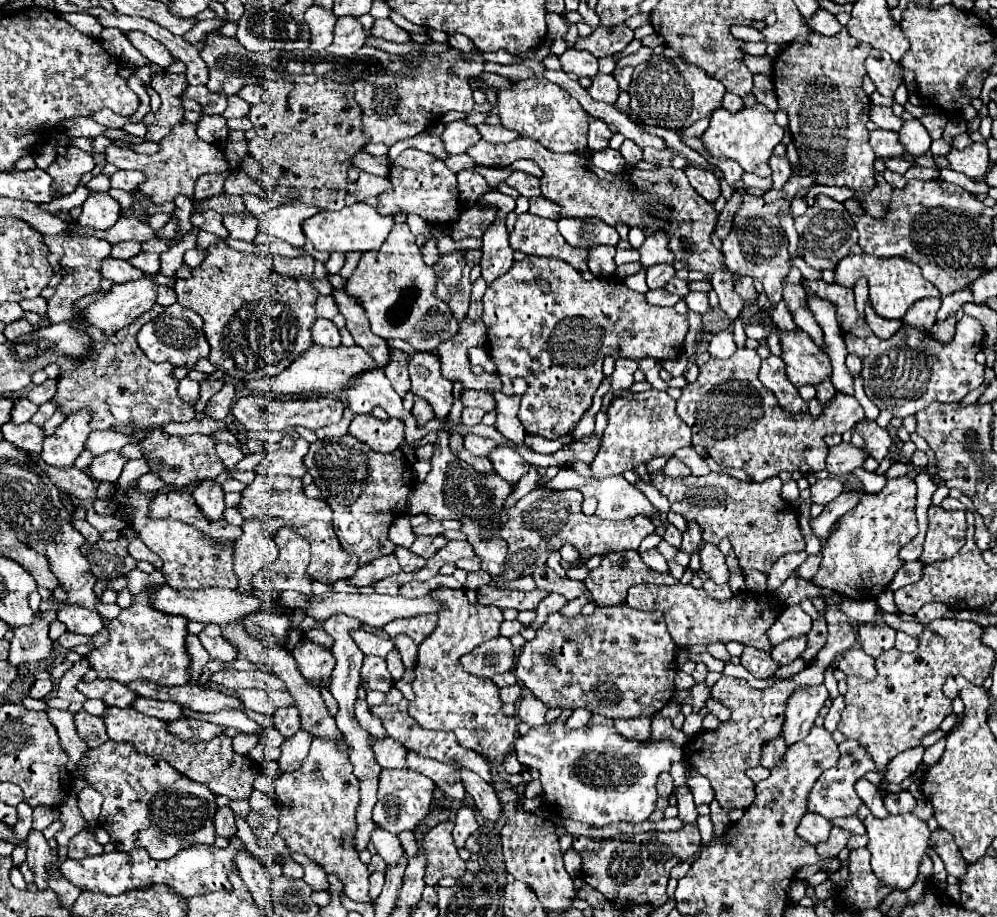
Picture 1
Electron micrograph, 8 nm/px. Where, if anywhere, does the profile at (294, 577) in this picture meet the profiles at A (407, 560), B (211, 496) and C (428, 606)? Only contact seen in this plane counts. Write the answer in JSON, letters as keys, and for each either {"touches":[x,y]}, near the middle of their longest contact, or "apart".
{"A":"apart","B":"apart","C":{"touches":[297,591]}}

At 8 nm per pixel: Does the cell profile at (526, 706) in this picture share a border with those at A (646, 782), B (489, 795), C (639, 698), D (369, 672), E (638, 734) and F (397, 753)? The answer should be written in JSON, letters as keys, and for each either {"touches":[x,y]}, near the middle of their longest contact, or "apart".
{"A":{"touches":[537,726]},"B":"apart","C":{"touches":[537,697]},"D":"apart","E":"apart","F":"apart"}

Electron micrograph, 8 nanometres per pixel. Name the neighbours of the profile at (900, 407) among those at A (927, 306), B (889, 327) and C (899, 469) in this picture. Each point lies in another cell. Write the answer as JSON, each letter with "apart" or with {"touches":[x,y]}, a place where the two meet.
{"A":{"touches":[916,327]},"B":{"touches":[877,335]},"C":"apart"}

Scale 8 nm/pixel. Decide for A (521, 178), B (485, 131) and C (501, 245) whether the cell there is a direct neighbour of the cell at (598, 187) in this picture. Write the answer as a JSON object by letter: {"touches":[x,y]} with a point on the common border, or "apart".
{"A":{"touches":[541,187]},"B":{"touches":[498,143]},"C":"apart"}

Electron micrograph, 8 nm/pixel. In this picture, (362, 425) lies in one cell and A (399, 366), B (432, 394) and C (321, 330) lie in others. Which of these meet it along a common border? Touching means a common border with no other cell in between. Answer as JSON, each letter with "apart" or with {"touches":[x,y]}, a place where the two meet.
{"A":"apart","B":"apart","C":"apart"}

